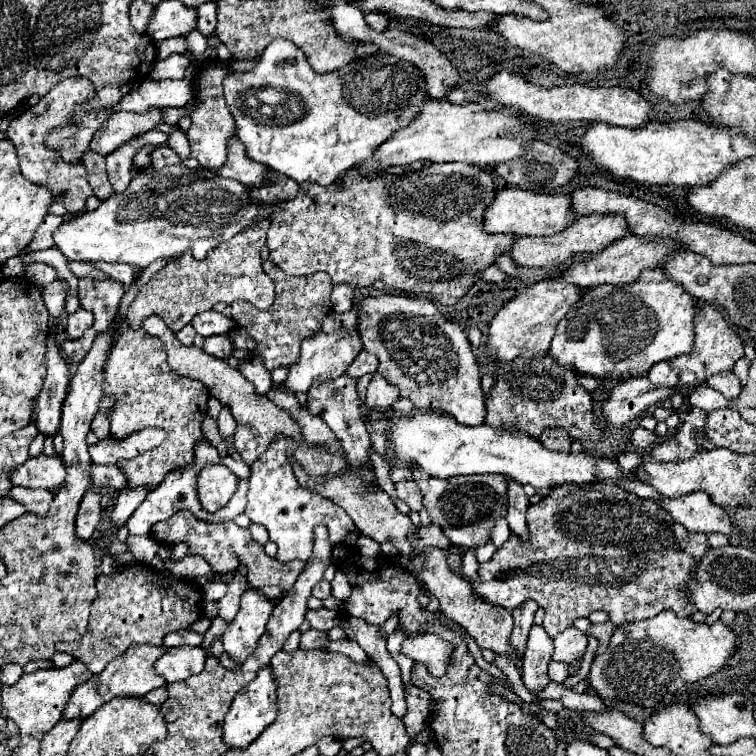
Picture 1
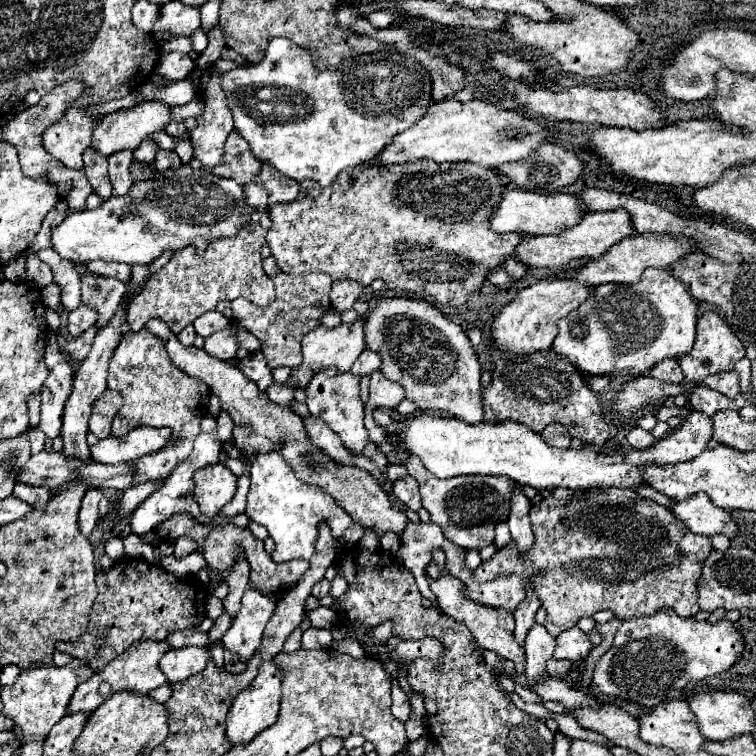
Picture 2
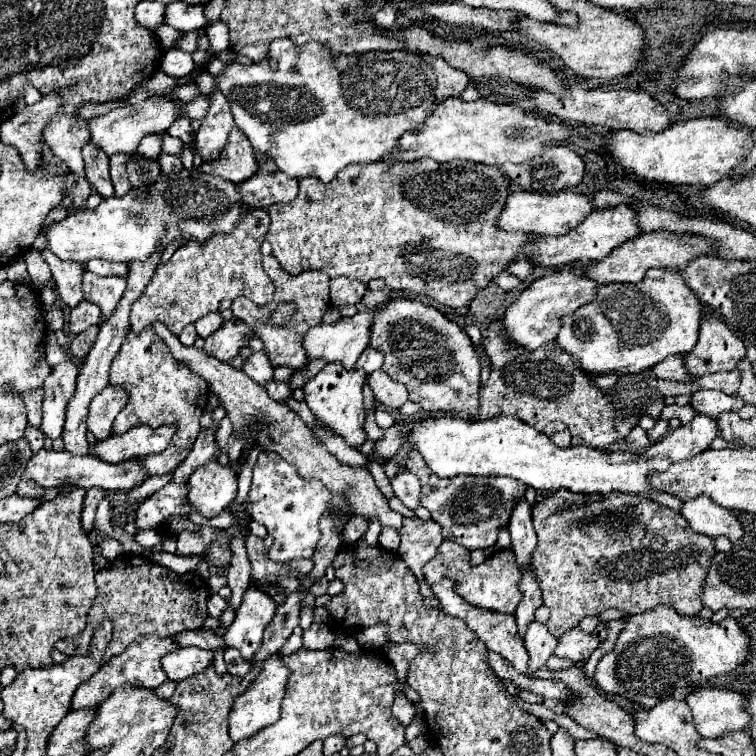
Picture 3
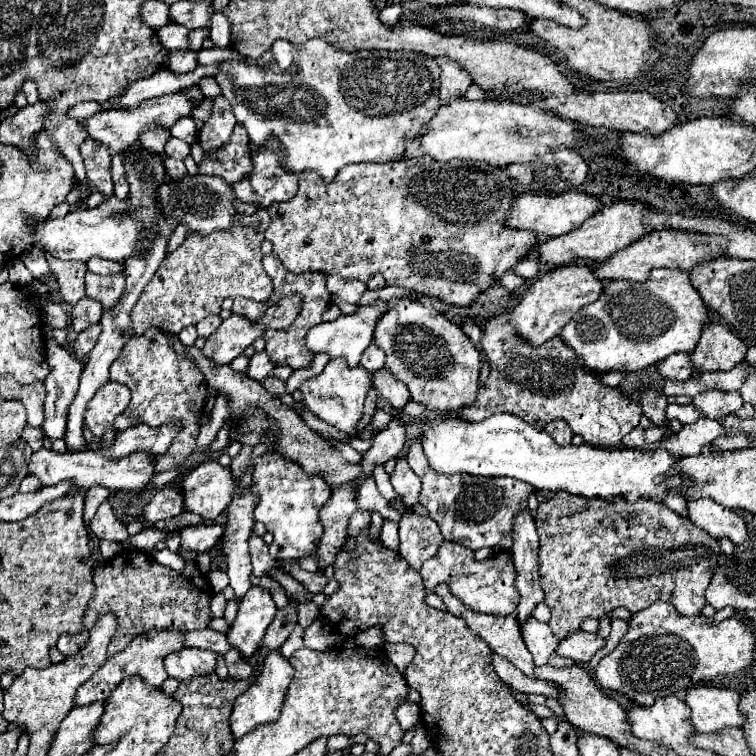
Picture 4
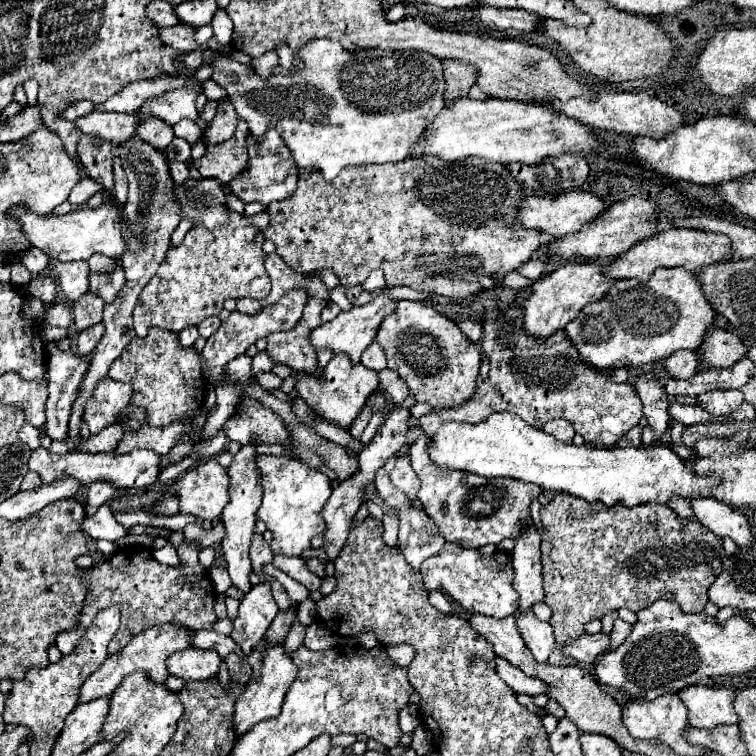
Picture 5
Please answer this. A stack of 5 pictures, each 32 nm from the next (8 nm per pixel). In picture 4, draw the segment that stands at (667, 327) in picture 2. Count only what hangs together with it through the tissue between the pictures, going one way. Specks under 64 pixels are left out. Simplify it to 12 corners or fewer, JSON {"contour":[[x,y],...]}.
{"contour":[[684,270],[610,282],[560,340],[596,374],[692,352],[708,308]]}

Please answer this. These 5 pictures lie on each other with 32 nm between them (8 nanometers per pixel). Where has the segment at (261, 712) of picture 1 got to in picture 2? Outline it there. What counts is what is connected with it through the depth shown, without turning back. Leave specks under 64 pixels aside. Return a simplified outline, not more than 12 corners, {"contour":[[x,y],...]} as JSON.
{"contour":[[274,662],[234,698],[226,718],[232,746],[276,722],[280,676]]}

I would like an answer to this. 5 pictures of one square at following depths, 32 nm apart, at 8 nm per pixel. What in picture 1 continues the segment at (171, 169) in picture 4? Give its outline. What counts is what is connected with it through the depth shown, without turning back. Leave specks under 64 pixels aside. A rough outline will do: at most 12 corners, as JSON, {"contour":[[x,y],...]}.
{"contour":[[152,146],[152,170],[180,162],[178,154],[166,146]]}

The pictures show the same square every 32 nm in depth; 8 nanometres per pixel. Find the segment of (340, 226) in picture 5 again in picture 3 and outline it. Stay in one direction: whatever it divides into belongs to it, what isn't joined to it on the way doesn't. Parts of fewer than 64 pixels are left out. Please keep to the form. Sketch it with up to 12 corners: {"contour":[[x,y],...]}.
{"contour":[[420,158],[300,180],[266,240],[466,306],[530,240],[500,168]]}

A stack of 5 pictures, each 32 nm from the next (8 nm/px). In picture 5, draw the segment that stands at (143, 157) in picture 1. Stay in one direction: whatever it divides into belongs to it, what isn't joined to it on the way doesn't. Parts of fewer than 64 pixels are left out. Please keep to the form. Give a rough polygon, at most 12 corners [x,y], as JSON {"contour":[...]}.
{"contour":[[160,120],[140,124],[138,138],[164,152],[172,142],[172,128]]}

